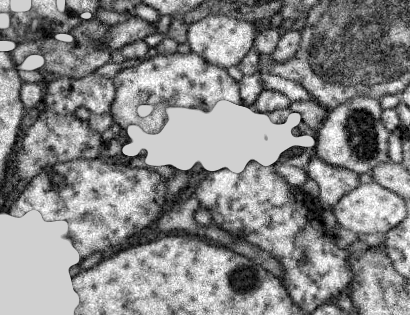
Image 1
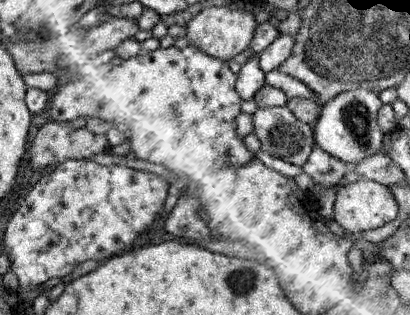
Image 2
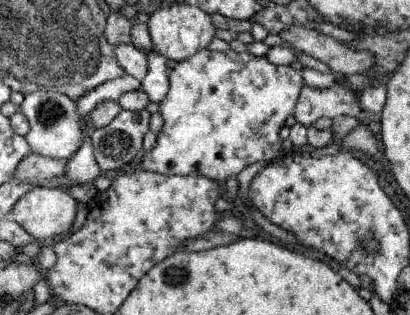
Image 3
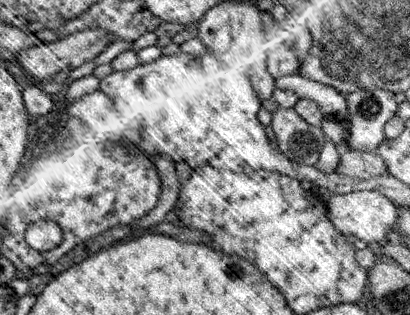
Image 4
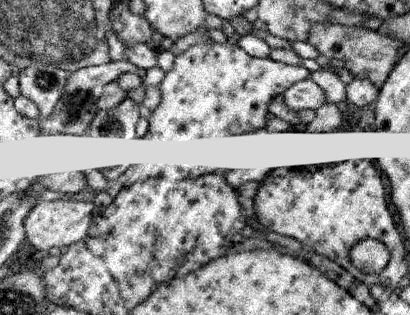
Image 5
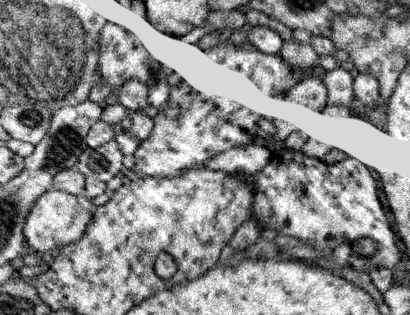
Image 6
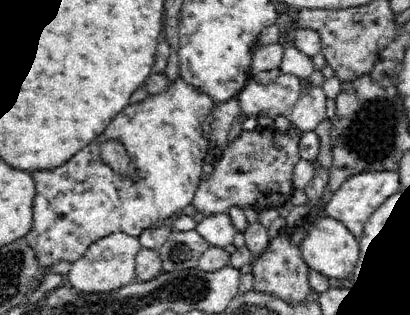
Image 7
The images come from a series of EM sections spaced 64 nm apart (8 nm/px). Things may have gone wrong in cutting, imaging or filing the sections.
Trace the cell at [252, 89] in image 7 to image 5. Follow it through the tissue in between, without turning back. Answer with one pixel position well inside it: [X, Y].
[306, 94]

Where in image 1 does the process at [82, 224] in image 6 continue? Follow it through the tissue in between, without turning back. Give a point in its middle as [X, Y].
[369, 210]

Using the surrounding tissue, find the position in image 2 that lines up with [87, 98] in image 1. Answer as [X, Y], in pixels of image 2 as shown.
[93, 100]

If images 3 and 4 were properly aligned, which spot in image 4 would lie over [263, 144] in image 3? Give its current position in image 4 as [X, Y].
[152, 138]

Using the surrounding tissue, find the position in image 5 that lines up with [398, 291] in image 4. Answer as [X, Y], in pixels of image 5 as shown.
[13, 294]

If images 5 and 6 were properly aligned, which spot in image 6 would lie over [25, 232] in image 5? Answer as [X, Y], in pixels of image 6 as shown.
[20, 230]

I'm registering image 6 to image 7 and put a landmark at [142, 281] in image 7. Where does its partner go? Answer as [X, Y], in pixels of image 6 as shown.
[59, 180]

